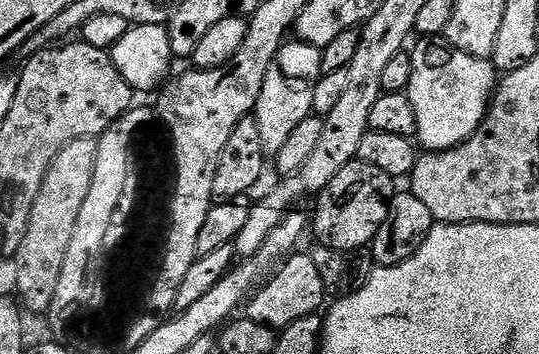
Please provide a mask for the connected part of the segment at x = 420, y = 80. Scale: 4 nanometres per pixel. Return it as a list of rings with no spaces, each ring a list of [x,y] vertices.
[[[433,39],[418,42],[409,53],[411,83],[407,90],[411,107],[415,107],[416,140],[422,141],[429,151],[453,149],[466,141],[484,121],[499,74],[492,60],[472,57],[458,49],[450,49],[445,43],[436,45],[438,42]]]

